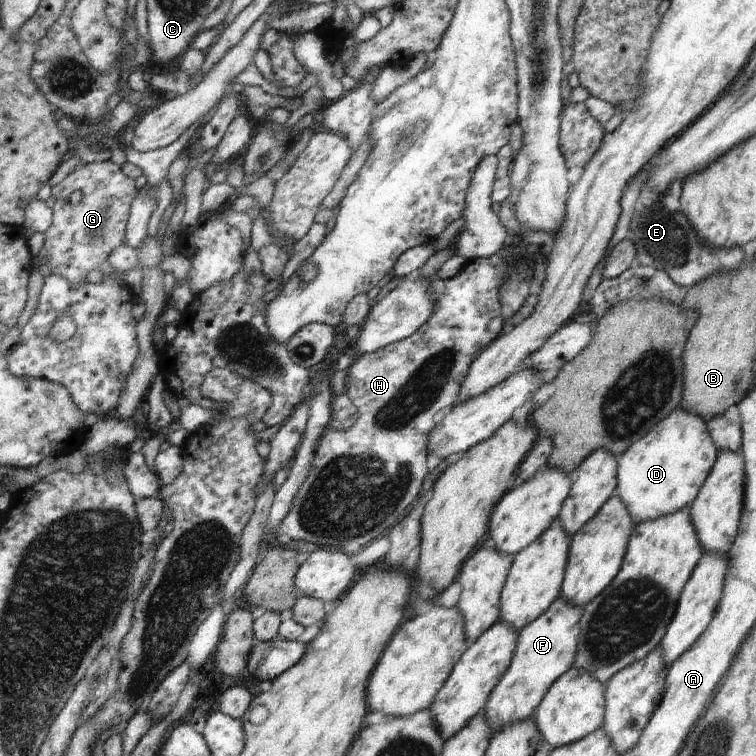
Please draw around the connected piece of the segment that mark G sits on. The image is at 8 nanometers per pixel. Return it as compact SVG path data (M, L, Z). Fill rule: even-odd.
M109 160L99 163L83 163L79 164L65 180L52 187L51 194L56 198L53 207L54 219L45 233L45 243L43 245L48 252L48 266L51 272L64 276L71 283L76 285L88 283L87 272L93 270L93 268L97 269L97 266L103 260L108 260L110 254L126 242L126 228L130 220L134 200L138 196L135 180L125 176L121 166ZM77 190L82 194L82 199L76 205L73 205L69 194L73 194Z

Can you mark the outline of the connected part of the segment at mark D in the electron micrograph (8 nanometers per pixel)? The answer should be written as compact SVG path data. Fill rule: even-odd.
M679 406L664 418L655 428L640 441L635 441L629 450L621 454L618 459L618 488L615 494L623 499L626 507L633 515L636 524L641 521L656 519L689 506L704 484L710 469L715 462L717 448L710 437L706 424L697 413Z

